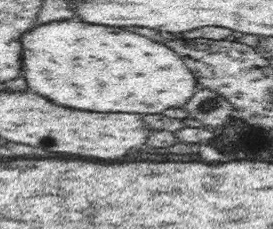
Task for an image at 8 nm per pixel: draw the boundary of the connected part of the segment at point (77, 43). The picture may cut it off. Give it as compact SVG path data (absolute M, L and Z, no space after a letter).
M52 21L22 34L21 46L28 87L62 107L148 115L162 113L168 107L184 108L197 89L190 68L172 49L118 27Z

